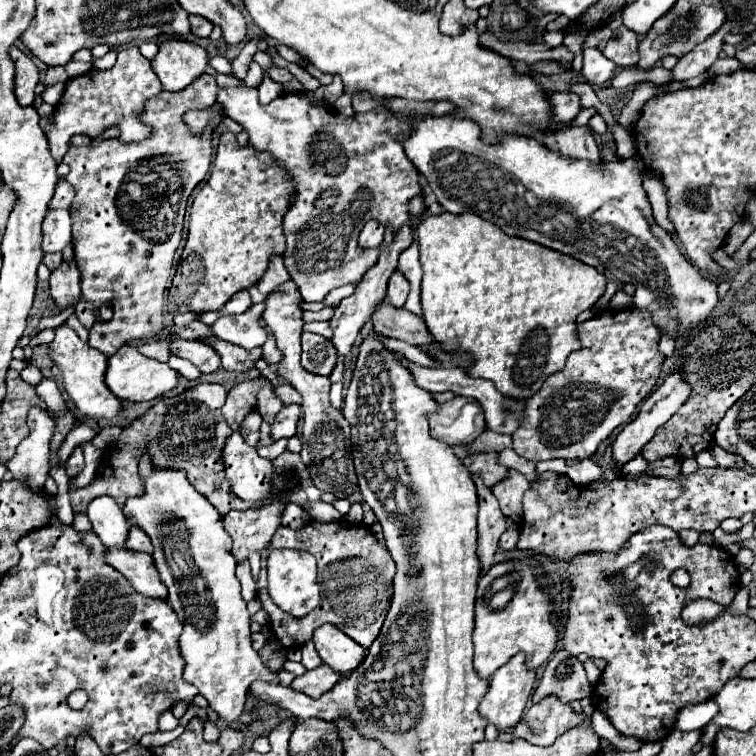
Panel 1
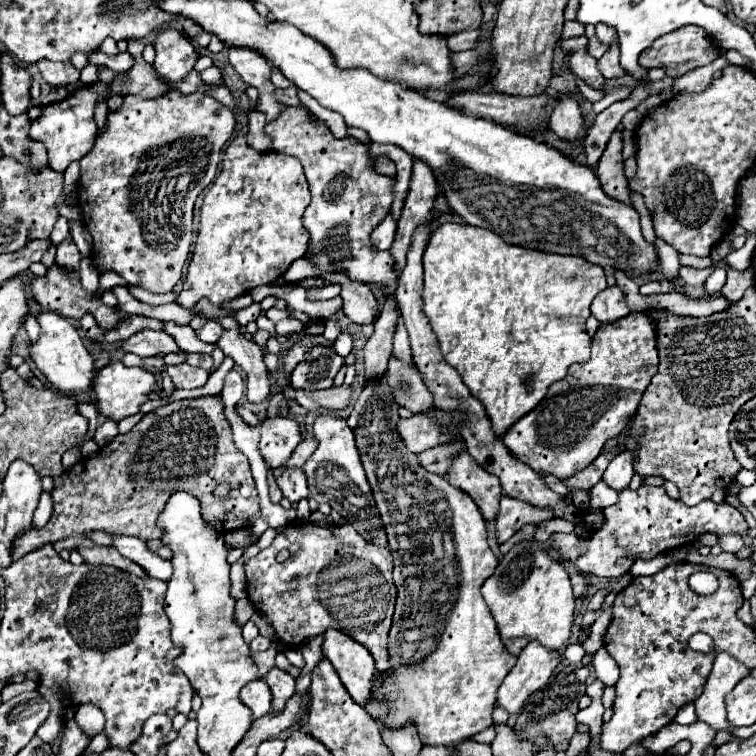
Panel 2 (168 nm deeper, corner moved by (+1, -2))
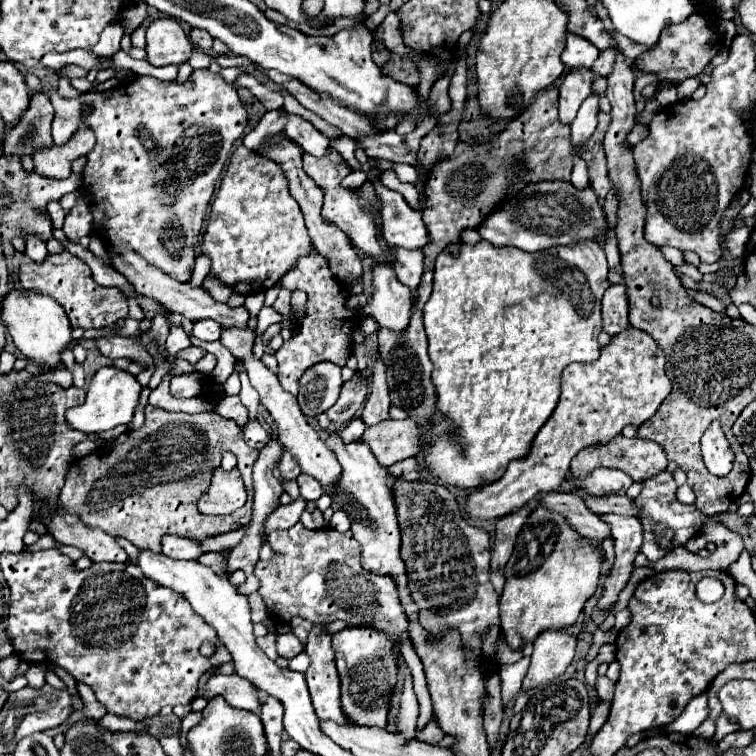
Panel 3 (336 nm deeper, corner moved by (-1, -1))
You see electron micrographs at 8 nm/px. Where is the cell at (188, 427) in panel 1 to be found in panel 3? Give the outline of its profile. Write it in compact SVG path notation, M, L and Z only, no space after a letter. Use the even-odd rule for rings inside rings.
M146 405L146 421L138 431L126 431L118 439L104 443L94 453L76 459L68 473L66 485L60 493L58 507L60 511L78 513L88 527L100 527L112 537L124 537L138 549L148 549L160 553L160 537L164 535L180 535L192 539L206 539L216 537L220 533L228 533L232 529L244 527L252 519L252 497L254 489L248 483L248 501L242 509L234 511L232 515L202 515L196 507L200 495L206 491L212 471L220 465L220 457L224 451L232 451L238 457L238 469L246 471L246 479L252 479L252 463L256 461L258 451L244 443L242 431L238 429L236 421L220 417L216 411L206 411L198 415L188 413L170 413L152 405Z

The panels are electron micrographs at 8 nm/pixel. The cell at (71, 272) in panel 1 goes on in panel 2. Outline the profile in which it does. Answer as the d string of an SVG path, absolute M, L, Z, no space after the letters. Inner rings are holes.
M70 238L56 246L56 262L58 262L58 266L60 266L64 272L74 272L74 270L78 270L78 268L80 268L80 260L82 260L82 256L80 256L78 248L74 246L74 242L72 242Z

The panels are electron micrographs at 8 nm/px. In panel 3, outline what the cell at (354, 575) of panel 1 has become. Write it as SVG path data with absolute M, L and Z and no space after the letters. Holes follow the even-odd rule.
M296 523L290 529L284 531L272 531L266 539L266 543L270 543L274 557L268 561L258 561L254 567L254 575L260 579L260 589L258 593L262 595L270 615L280 621L280 623L290 623L292 617L300 615L306 621L310 621L312 625L316 623L332 623L332 621L346 621L352 627L372 627L372 629L380 629L384 631L390 639L396 641L396 659L398 659L398 669L404 677L404 689L402 689L402 705L400 705L400 715L398 715L398 727L400 727L400 735L404 735L406 739L412 739L416 735L416 719L418 719L418 701L412 689L412 675L406 667L406 663L402 661L402 655L398 653L402 637L408 635L408 619L404 613L404 607L400 603L398 597L398 589L394 579L386 577L386 575L376 575L370 571L364 571L360 565L360 545L356 543L356 539L352 537L352 531L340 533L336 529L306 529L302 523Z

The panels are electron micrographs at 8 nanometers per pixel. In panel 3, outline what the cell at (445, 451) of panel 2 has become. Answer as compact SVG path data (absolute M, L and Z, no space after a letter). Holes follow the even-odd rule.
M414 457L406 459L406 461L400 461L400 463L396 463L388 469L388 475L396 477L396 479L404 479L404 481L416 481L416 479L420 479L418 461Z

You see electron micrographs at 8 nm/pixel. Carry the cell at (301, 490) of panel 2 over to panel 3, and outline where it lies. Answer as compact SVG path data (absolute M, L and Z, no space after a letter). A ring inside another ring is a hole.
M300 475L298 485L300 485L300 497L306 499L306 501L318 501L324 495L322 485L308 475Z

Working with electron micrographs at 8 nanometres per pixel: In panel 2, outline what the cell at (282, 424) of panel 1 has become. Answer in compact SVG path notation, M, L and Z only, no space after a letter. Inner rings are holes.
M270 418L262 422L260 454L272 468L284 466L300 442L300 424L294 418Z

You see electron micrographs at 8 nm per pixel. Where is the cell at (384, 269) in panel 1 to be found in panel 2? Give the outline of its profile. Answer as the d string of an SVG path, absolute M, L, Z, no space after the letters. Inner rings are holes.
M414 160L410 190L404 200L402 218L398 222L394 244L388 250L394 256L394 270L398 274L406 266L406 252L412 244L412 234L420 224L426 224L430 220L436 198L438 198L438 188L434 184L434 174L430 172L430 168L426 168L426 164Z

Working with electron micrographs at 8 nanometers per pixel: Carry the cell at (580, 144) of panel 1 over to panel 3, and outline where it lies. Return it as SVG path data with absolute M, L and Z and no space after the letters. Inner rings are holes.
M586 67L570 69L560 85L560 121L572 123L582 101L592 93L592 71Z

